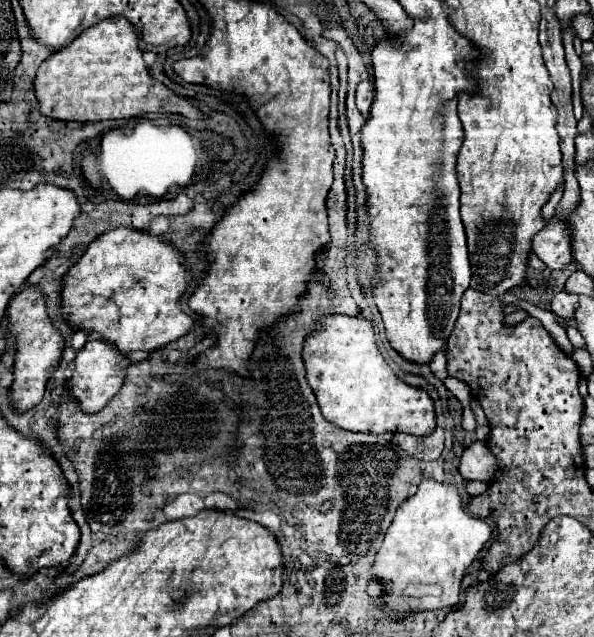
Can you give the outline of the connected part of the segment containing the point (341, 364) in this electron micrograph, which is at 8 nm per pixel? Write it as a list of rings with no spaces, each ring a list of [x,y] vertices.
[[[323,315],[317,329],[305,339],[303,357],[307,383],[329,423],[347,431],[403,431],[417,437],[435,431],[435,401],[425,389],[407,385],[391,371],[367,319],[359,315]]]

